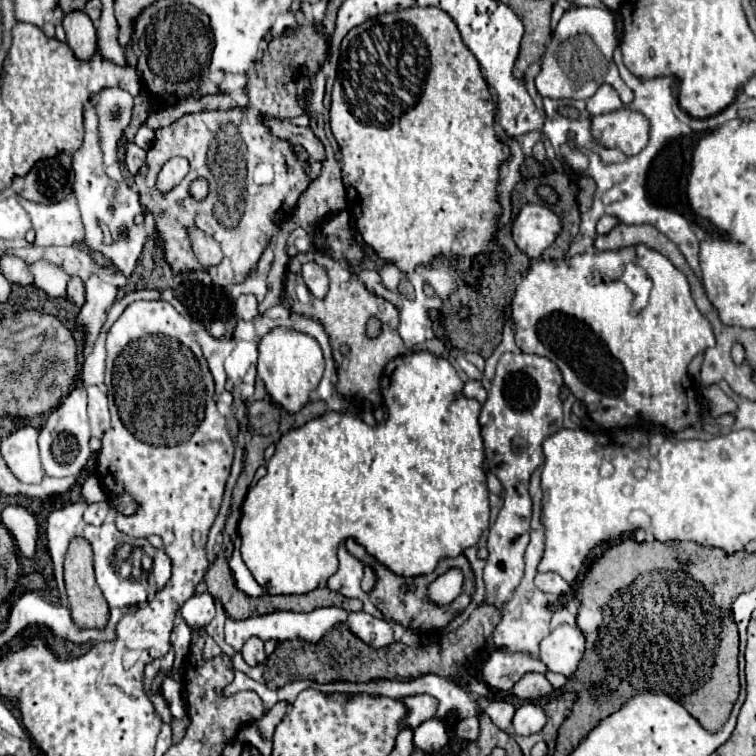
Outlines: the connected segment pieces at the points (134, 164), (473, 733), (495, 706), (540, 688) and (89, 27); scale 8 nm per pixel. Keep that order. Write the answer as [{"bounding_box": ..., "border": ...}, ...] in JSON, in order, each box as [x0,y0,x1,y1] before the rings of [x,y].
[{"bounding_box":[125,142,146,174],"border":[[[127,142],[125,144],[125,164],[132,174],[136,174],[140,170],[140,166],[146,162],[146,152],[142,148],[138,148],[136,144]]]},{"bounding_box":[456,716,480,742],"border":[[[478,716],[474,718],[464,718],[458,722],[458,728],[456,728],[456,734],[464,740],[470,740],[474,742],[478,738],[478,732],[480,732],[480,722],[478,722]]]},{"bounding_box":[478,702,514,730],"border":[[[490,702],[488,708],[480,710],[478,714],[486,714],[500,730],[508,730],[512,724],[512,716],[514,716],[514,706],[508,702]]]},{"bounding_box":[512,672,554,700],"border":[[[530,672],[530,674],[524,674],[522,680],[518,680],[512,688],[512,694],[520,700],[540,700],[540,698],[546,698],[554,692],[552,684],[546,680],[544,674],[536,674],[536,672]]]},{"bounding_box":[64,10,96,60],"border":[[[84,10],[68,12],[64,14],[64,30],[66,30],[66,42],[74,50],[76,58],[86,60],[94,54],[96,48],[96,28],[92,20],[86,16]]]}]

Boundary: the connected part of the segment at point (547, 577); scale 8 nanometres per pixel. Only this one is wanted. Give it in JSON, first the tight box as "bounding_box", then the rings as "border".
{"bounding_box":[534,572,570,594],"border":[[[546,572],[546,574],[536,574],[534,578],[534,584],[542,590],[542,592],[548,592],[548,594],[564,594],[570,584],[556,572]]]}

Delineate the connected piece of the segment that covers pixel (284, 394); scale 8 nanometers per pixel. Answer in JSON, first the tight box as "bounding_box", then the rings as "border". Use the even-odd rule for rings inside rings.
{"bounding_box":[258,326,324,412],"border":[[[278,326],[260,340],[258,352],[258,378],[264,380],[266,392],[288,412],[298,412],[310,400],[310,394],[316,390],[324,374],[324,356],[320,344],[304,332]]]}

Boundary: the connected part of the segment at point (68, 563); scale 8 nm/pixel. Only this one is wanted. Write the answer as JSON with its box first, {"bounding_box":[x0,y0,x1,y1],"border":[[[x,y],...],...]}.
{"bounding_box":[64,536,108,628],"border":[[[74,536],[74,540],[70,540],[70,548],[64,560],[64,582],[66,582],[66,594],[68,594],[70,612],[72,612],[74,622],[84,628],[104,628],[108,622],[108,604],[94,580],[90,542],[82,536]]]}

